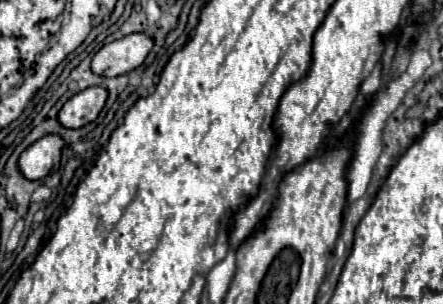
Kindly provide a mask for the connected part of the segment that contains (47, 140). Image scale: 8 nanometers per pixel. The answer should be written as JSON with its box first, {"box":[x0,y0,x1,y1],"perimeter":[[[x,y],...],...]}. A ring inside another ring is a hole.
{"box":[19,134,63,180],"perimeter":[[[47,134],[35,144],[31,144],[19,158],[19,168],[25,178],[41,180],[47,174],[55,172],[61,162],[63,138],[59,134]]]}

